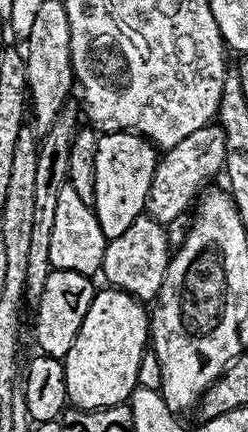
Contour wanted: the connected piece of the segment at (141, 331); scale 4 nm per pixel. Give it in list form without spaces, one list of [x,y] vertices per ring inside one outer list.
[[[104,288],[94,292],[83,327],[79,327],[75,344],[63,359],[67,401],[79,409],[106,409],[126,404],[138,388],[140,359],[151,341],[151,317],[146,306],[121,289]]]

